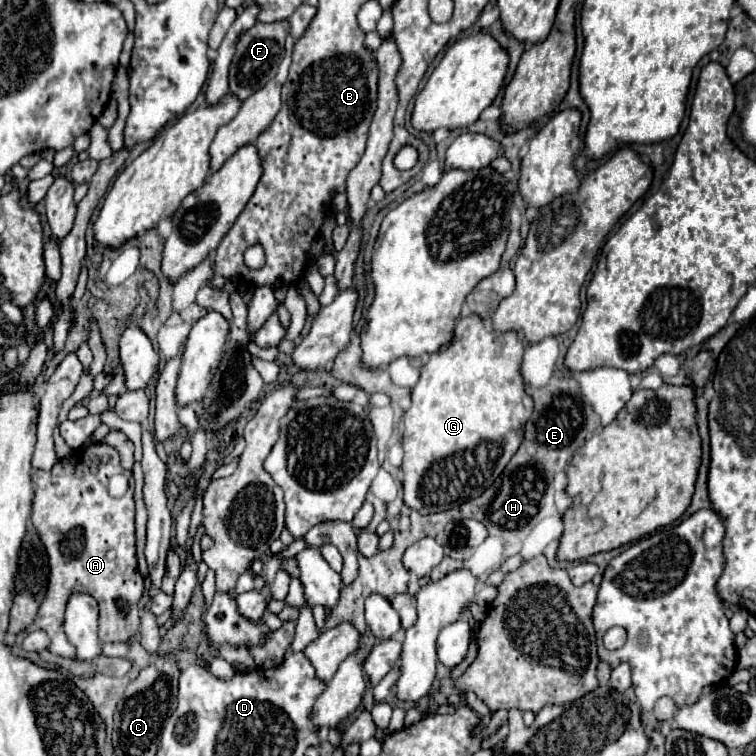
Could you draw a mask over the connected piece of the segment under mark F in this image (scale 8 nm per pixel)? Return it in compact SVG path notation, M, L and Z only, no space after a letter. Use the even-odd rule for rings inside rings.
M257 21L249 31L245 31L237 43L237 53L229 69L229 91L239 99L247 99L253 91L261 89L269 79L275 77L277 67L285 55L285 37L289 35L289 21L261 23Z

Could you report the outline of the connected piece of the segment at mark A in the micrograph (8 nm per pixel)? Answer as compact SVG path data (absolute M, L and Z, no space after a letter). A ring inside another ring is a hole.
M97 443L89 447L75 449L67 459L55 463L49 471L33 471L33 527L41 535L49 555L49 585L43 603L39 605L35 621L27 627L27 631L45 631L51 639L49 651L67 659L75 659L73 647L67 643L67 637L61 633L63 613L67 599L73 593L89 593L99 603L99 639L101 643L127 643L131 645L133 637L139 637L139 599L143 595L143 577L137 571L135 557L135 503L133 503L133 475L123 469L119 463L119 451L107 443ZM101 457L109 457L107 463L101 463ZM123 473L129 479L129 491L123 497L111 497L107 491L109 477Z

